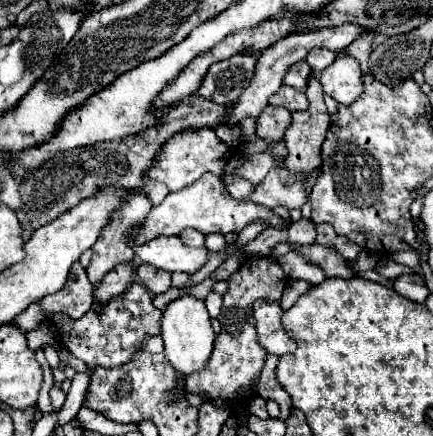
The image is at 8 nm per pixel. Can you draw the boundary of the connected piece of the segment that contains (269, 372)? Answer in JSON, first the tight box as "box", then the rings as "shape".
{"box":[257,354,291,420],"shape":[[[267,354],[265,366],[263,366],[263,372],[261,372],[263,376],[261,376],[261,382],[257,386],[257,394],[261,398],[273,398],[281,406],[279,418],[285,420],[289,416],[289,412],[291,412],[291,400],[289,400],[289,394],[285,394],[285,390],[281,390],[279,384],[277,384],[277,376],[275,376],[277,362],[279,362],[279,356]]]}

